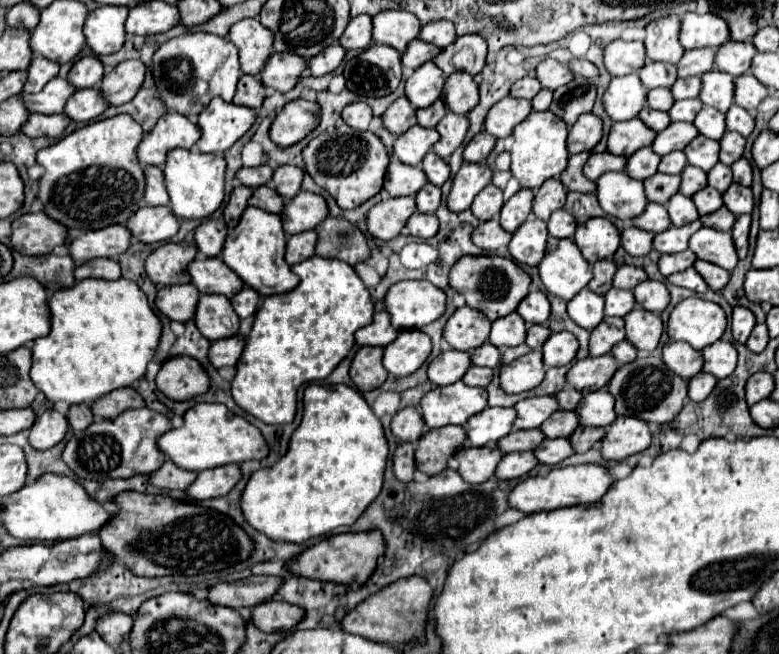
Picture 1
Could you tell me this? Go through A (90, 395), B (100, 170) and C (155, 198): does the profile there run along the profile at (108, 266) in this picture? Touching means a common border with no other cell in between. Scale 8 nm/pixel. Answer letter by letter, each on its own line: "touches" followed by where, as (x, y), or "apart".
A: touches (97, 277)
B: apart
C: apart

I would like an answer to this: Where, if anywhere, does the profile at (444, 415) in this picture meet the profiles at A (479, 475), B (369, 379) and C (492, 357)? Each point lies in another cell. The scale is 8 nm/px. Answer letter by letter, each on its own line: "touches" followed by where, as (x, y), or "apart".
A: apart
B: apart
C: apart

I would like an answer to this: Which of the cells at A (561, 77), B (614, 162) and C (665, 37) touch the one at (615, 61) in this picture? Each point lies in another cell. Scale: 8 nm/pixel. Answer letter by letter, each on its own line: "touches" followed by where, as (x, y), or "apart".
A: apart
B: apart
C: touches (645, 50)

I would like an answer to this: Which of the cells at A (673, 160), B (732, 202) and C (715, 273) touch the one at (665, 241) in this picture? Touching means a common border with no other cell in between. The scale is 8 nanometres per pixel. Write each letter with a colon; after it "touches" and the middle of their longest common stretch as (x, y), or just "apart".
A: apart
B: apart
C: apart

